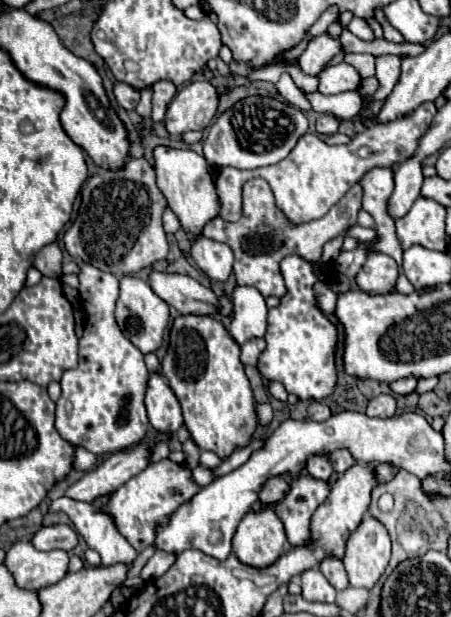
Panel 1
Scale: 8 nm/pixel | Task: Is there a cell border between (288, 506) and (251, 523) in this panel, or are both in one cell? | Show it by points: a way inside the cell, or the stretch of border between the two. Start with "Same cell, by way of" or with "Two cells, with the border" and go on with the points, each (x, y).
Two cells, with the border (249, 511), (260, 513), (267, 509), (273, 510), (274, 514), (276, 514), (276, 516), (282, 521), (283, 529), (287, 536), (287, 544)

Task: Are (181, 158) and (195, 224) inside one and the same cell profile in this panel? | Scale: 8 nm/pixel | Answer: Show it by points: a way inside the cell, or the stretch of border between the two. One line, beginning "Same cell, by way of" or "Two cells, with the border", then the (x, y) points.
Same cell, by way of (189, 191)

